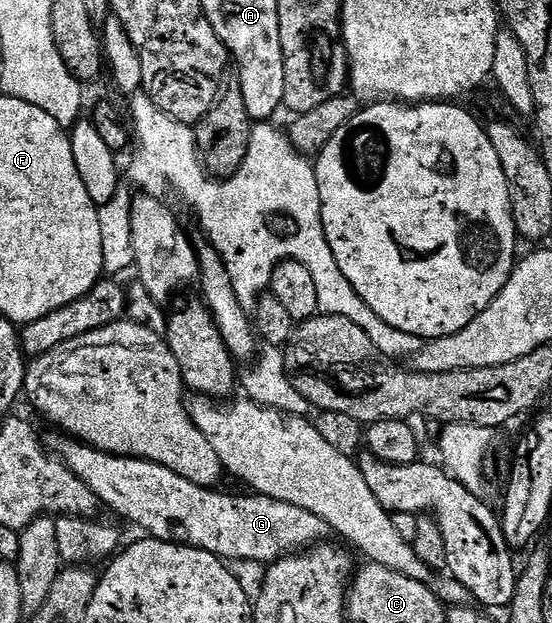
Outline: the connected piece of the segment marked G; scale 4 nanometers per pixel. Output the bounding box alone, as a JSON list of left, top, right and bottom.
[45,432,333,564]

